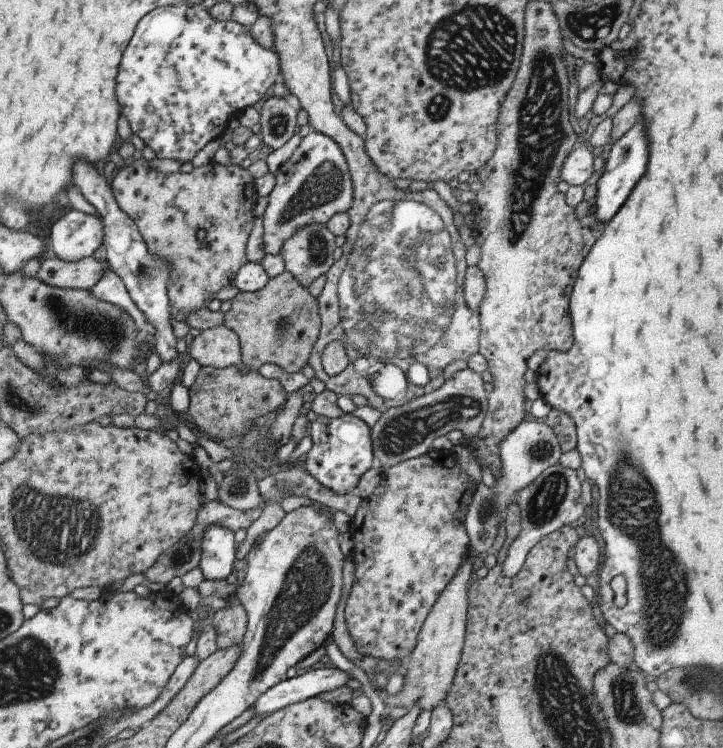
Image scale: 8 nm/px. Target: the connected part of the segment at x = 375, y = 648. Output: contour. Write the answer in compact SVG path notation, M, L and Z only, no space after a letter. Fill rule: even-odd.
M432 449L423 456L404 460L400 462L400 464L384 469L380 484L376 486L376 489L370 496L361 500L356 515L351 518L349 532L354 539L354 550L352 550L350 562L355 566L355 574L353 575L350 596L348 596L348 600L346 601L345 620L350 642L355 646L356 652L361 655L372 656L378 658L378 660L394 661L398 659L400 662L405 663L408 656L412 653L412 650L416 648L416 644L418 644L418 636L428 614L433 610L434 604L438 601L444 588L446 588L452 581L452 578L456 576L456 572L458 572L458 568L462 566L462 562L464 562L470 554L469 548L471 544L464 526L464 520L466 519L468 506L470 502L472 502L474 492L477 490L477 484L468 474L462 472L462 468L458 466L456 460L457 458L452 451L434 451Z

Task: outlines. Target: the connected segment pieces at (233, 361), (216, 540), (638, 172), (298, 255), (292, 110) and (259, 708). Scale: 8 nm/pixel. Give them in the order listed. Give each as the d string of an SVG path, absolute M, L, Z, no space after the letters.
M224 324L201 331L192 340L190 356L201 366L226 369L240 363L238 336Z
M208 526L202 538L202 547L200 548L201 560L200 570L204 574L205 580L225 580L227 582L239 583L239 562L236 558L238 544L235 540L235 533L226 528L226 526Z
M636 122L620 140L616 140L610 150L610 158L606 162L604 174L596 184L598 192L592 203L592 212L597 222L610 221L624 205L626 198L630 196L630 190L638 182L638 178L646 172L646 160L648 160L648 144L646 144L646 132L642 122Z
M308 224L282 244L285 268L308 287L334 265L335 235L324 224Z
M273 94L268 95L259 107L257 132L262 135L262 144L271 151L277 150L294 136L299 108L291 100Z
M336 667L309 669L306 674L284 680L264 694L250 706L254 709L252 719L265 715L268 716L278 710L306 701L308 698L316 697L318 694L334 690L339 686L345 686L350 682L350 674Z

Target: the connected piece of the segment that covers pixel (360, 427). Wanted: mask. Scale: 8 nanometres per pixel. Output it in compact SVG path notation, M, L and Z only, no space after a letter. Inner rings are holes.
M351 413L329 418L318 415L318 418L309 424L312 448L305 454L304 468L307 472L336 494L353 493L358 486L362 475L376 465L373 457L373 443L370 428L364 420Z

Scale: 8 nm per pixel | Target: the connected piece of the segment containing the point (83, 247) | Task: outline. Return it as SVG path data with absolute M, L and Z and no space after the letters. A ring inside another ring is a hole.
M71 209L50 228L51 254L65 263L93 257L103 240L102 218L78 210Z

